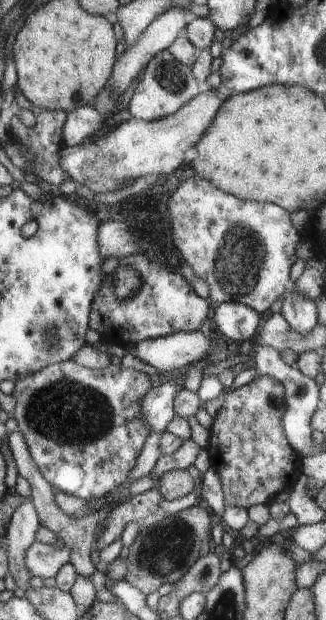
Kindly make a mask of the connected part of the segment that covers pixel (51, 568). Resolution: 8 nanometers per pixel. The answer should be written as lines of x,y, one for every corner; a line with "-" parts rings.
34,541
25,552
25,565
28,567
32,577
39,579
55,578
60,569
70,560
70,549
66,546
62,548
54,548
54,546
40,541

